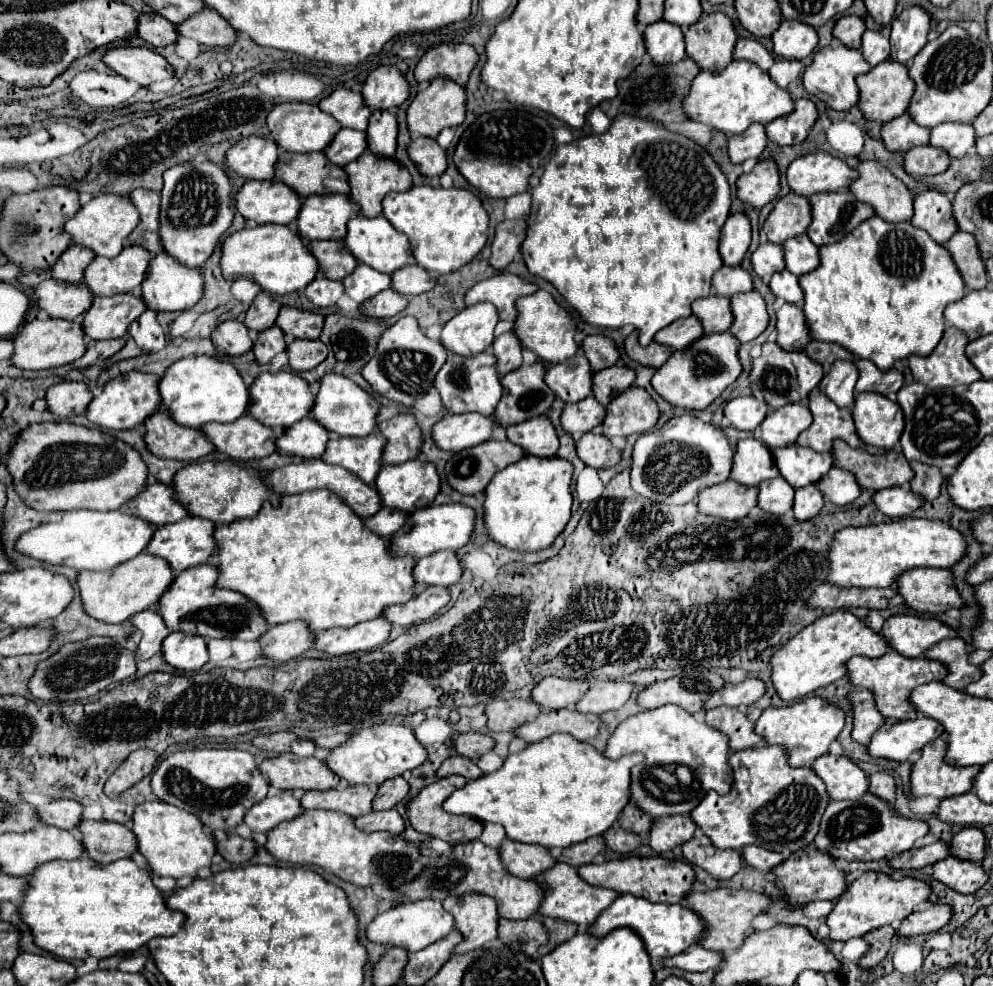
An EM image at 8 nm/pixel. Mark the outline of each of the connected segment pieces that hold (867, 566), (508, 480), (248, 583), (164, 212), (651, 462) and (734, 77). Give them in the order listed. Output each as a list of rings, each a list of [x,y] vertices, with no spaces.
[[[896,518],[890,522],[870,526],[842,528],[828,544],[830,572],[826,582],[840,588],[886,588],[892,586],[896,576],[910,568],[936,566],[950,568],[966,552],[966,542],[958,530],[940,520],[924,518]]]
[[[524,456],[522,460],[510,464],[502,472],[498,472],[486,488],[486,502],[484,502],[484,520],[486,520],[490,538],[510,550],[536,552],[536,550],[548,548],[570,520],[572,472],[574,472],[574,466],[568,460],[558,458],[558,456],[556,458]]]
[[[328,490],[282,496],[282,504],[278,508],[264,502],[256,516],[216,526],[214,536],[220,544],[218,586],[252,598],[262,608],[270,624],[306,620],[312,632],[336,626],[348,628],[358,622],[378,618],[386,606],[408,602],[416,594],[416,580],[412,576],[416,560],[412,560],[412,556],[392,556],[388,552],[390,540],[372,534],[370,528],[364,528],[362,518],[354,516],[352,508]]]
[[[210,160],[184,162],[164,172],[162,206],[160,206],[160,238],[168,254],[188,268],[200,268],[212,256],[220,236],[232,226],[232,182],[224,166]]]
[[[678,416],[668,420],[660,430],[642,434],[632,452],[632,474],[630,482],[636,494],[666,502],[686,504],[714,484],[728,480],[732,470],[734,450],[722,428],[704,422],[696,416]]]
[[[732,60],[724,70],[720,70],[720,74],[700,72],[694,78],[690,94],[684,100],[684,110],[690,120],[708,124],[724,134],[740,134],[754,122],[768,124],[774,118],[792,112],[794,98],[788,90],[780,88],[768,72],[756,68],[756,64],[748,60]]]

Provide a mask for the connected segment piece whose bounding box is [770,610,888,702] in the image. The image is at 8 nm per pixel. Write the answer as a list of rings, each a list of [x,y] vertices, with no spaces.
[[[836,610],[828,616],[814,620],[770,658],[772,684],[782,700],[794,702],[842,678],[846,674],[844,666],[852,656],[878,658],[886,654],[886,650],[888,650],[888,642],[878,632],[866,628],[866,624],[854,614],[846,610]]]

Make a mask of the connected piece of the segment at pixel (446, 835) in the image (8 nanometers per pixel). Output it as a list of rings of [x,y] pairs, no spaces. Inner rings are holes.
[[[446,776],[446,778],[440,778],[436,780],[434,784],[430,786],[424,786],[412,800],[408,800],[406,804],[406,814],[408,814],[408,820],[412,824],[414,830],[422,832],[422,834],[428,834],[428,836],[434,836],[434,838],[440,838],[440,840],[446,840],[448,844],[460,844],[460,842],[470,842],[474,838],[478,838],[482,834],[482,828],[484,824],[480,820],[474,820],[474,818],[468,818],[468,816],[452,816],[452,814],[446,814],[442,810],[442,802],[458,788],[462,788],[466,784],[466,778],[464,776]]]

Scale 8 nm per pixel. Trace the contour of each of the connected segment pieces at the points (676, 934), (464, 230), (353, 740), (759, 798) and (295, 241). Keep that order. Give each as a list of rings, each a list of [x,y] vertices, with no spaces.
[[[630,894],[618,896],[604,912],[596,918],[596,922],[588,928],[588,932],[596,938],[604,938],[608,932],[616,928],[630,928],[634,930],[646,946],[650,958],[666,958],[684,952],[690,944],[696,944],[704,934],[704,920],[688,910],[682,904],[652,904],[644,898],[636,898]]]
[[[414,186],[408,192],[390,192],[384,198],[384,216],[396,230],[408,234],[416,262],[432,276],[450,274],[472,262],[488,240],[488,212],[480,198],[464,188]]]
[[[380,724],[372,728],[356,728],[348,734],[348,740],[336,746],[326,758],[326,766],[346,780],[348,784],[366,784],[366,786],[380,786],[388,778],[402,776],[424,764],[428,758],[424,746],[414,738],[412,730],[398,724]]]
[[[756,746],[748,750],[732,752],[728,758],[728,764],[732,768],[732,788],[726,796],[720,796],[716,792],[708,792],[704,800],[690,812],[694,824],[710,838],[712,846],[722,850],[742,850],[750,844],[762,846],[766,850],[780,852],[784,856],[790,856],[792,852],[812,844],[820,818],[824,814],[824,808],[828,806],[830,798],[826,794],[824,782],[814,774],[812,768],[790,768],[784,756],[784,750],[780,746]]]
[[[266,224],[256,228],[244,228],[240,232],[230,234],[222,244],[220,266],[224,278],[238,280],[248,278],[262,286],[264,292],[272,296],[284,296],[296,290],[306,288],[318,274],[318,264],[312,252],[308,252],[308,244],[300,238],[300,234],[290,226]]]

